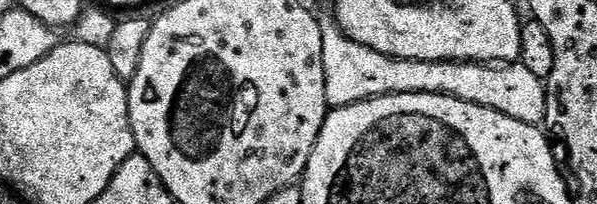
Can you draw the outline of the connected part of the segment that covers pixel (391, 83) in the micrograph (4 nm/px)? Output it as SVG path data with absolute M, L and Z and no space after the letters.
M334 18L319 19L321 57L325 61L325 97L328 108L348 107L380 95L454 95L466 103L476 103L505 113L517 121L536 125L547 118L547 88L544 80L533 77L523 64L422 63L416 59L394 59L382 55L344 33Z

